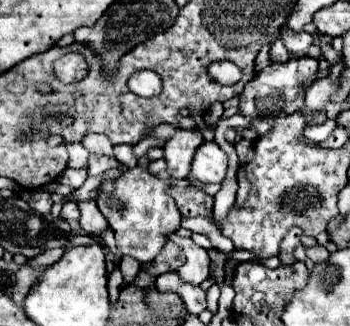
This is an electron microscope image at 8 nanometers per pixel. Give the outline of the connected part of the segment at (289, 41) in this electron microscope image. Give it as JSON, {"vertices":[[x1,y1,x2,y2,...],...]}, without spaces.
{"vertices":[[286,25,282,27,280,35,284,37,284,45,286,45,286,49,288,49,292,55,306,53,306,49,312,45,312,35,304,33,304,31,298,33,298,35,294,35,294,33,290,33,290,31,286,29]]}

